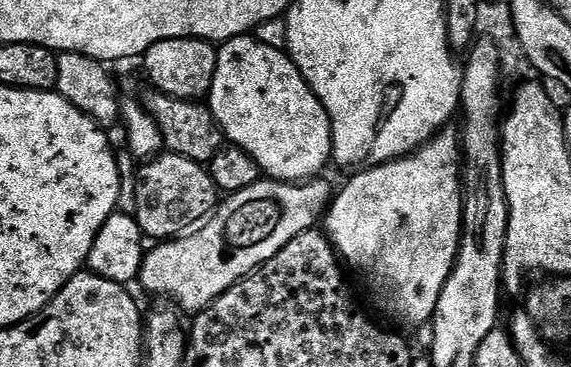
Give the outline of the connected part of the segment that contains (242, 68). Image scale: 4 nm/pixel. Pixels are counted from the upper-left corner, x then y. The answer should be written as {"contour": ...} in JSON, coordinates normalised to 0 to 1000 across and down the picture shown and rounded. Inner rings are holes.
{"contour":[[[443,95],[412,101],[392,112],[380,134],[380,193],[373,204],[373,237],[366,256],[366,294],[377,332],[389,351],[403,392],[422,401],[443,433],[450,433],[455,474],[478,493],[529,499],[557,485],[581,436],[580,338],[569,292],[541,237],[538,218],[520,193],[508,153],[494,134],[480,134],[457,117]]]}

